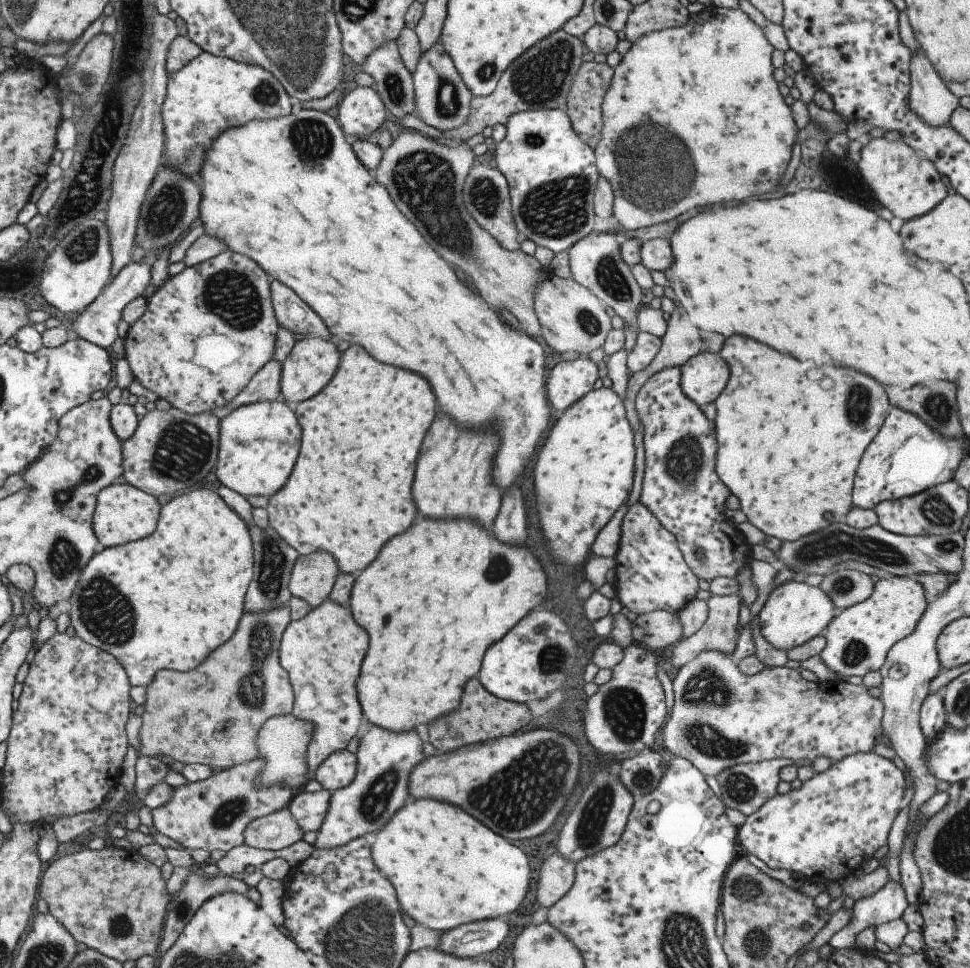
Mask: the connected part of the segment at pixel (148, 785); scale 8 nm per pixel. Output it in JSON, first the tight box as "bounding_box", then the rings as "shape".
{"bounding_box":[134,756,168,802],"shape":[[[138,756],[135,761],[135,782],[134,794],[136,802],[143,802],[147,792],[157,784],[163,782],[167,774],[168,766],[163,764],[157,758],[147,758],[147,756]]]}

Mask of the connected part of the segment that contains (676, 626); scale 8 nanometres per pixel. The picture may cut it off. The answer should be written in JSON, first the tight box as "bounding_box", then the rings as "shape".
{"bounding_box":[630,610,681,651],"shape":[[[667,610],[640,614],[630,626],[632,640],[649,651],[663,650],[678,641],[681,636],[679,618]]]}

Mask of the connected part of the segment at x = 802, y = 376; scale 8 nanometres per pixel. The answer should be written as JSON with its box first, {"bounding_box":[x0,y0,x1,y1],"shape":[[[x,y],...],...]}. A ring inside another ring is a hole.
{"bounding_box":[713,336,889,541],"shape":[[[745,336],[727,338],[717,354],[721,356],[723,362],[729,364],[731,376],[725,384],[725,390],[713,401],[715,406],[713,426],[716,438],[714,469],[717,478],[727,487],[730,494],[733,494],[739,501],[739,509],[745,514],[745,518],[765,536],[771,536],[771,538],[777,538],[781,541],[797,540],[802,536],[817,532],[831,523],[845,523],[845,514],[853,506],[851,504],[851,488],[861,454],[867,448],[867,444],[871,442],[871,438],[877,434],[877,430],[881,428],[881,424],[883,424],[883,420],[889,412],[889,400],[887,400],[885,392],[881,390],[881,386],[873,378],[869,378],[861,372],[855,372],[851,368],[823,366],[823,368],[815,370],[815,364],[793,360],[793,356],[779,354],[773,348],[763,346],[763,344],[759,344],[751,338],[745,338]]]}

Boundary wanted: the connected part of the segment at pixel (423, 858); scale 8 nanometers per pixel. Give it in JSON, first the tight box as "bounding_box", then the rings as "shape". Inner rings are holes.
{"bounding_box":[369,800,527,931],"shape":[[[407,800],[385,822],[385,826],[381,826],[381,830],[373,835],[375,840],[369,846],[371,860],[393,886],[400,910],[416,924],[429,930],[444,931],[465,923],[503,916],[513,912],[527,892],[527,856],[517,846],[493,834],[489,828],[485,828],[457,806],[441,804],[435,800]]]}

